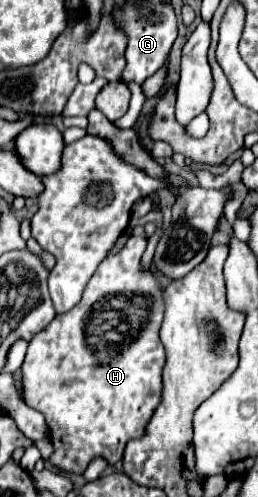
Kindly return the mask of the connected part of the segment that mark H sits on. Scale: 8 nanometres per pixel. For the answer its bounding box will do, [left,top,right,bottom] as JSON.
[19,237,165,473]

